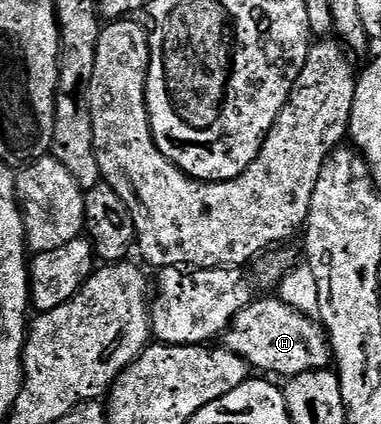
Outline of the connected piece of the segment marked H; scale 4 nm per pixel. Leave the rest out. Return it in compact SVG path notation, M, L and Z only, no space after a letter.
M279 298L253 299L232 320L232 325L222 337L222 344L223 347L240 353L247 360L249 369L256 371L257 368L260 371L257 373L271 374L273 377L291 378L303 372L328 370L334 364L332 341L329 340L324 325L309 313L299 312Z

